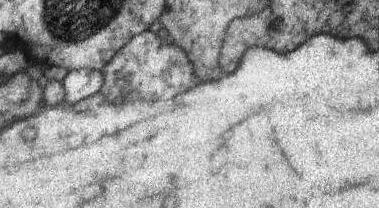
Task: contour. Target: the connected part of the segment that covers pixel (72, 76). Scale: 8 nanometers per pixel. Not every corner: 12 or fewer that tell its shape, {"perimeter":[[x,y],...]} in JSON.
{"perimeter":[[69,71],[62,80],[67,104],[100,92],[101,71]]}

